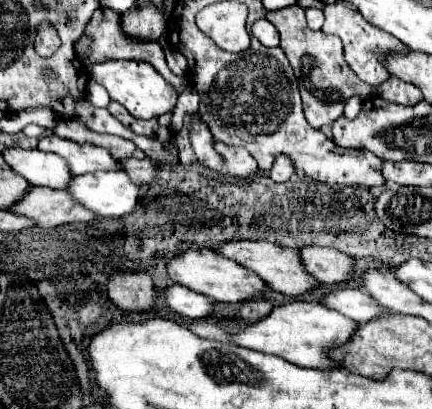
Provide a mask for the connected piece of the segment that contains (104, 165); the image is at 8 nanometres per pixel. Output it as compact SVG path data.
M56 134L40 138L38 150L54 152L62 156L70 168L70 174L86 174L86 172L96 172L96 170L120 170L118 162L110 156L106 148L80 146L66 138L58 138Z

